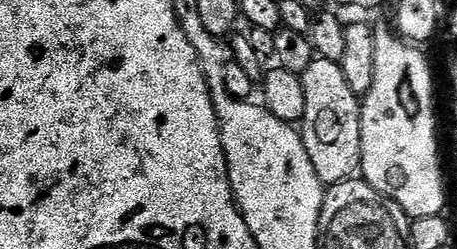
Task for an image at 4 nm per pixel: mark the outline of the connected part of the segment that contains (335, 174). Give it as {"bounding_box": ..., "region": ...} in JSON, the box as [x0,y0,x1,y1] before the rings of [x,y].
{"bounding_box":[301,57,361,183],"region":[[[316,57],[302,75],[305,85],[305,113],[301,120],[301,134],[305,153],[317,169],[317,177],[324,183],[340,183],[352,178],[360,170],[361,157],[361,99],[349,89],[345,73],[338,63]]]}

